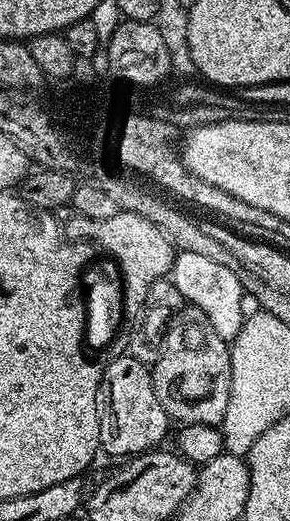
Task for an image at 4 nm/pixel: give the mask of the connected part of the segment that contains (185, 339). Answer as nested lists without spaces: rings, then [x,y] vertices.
[[[172,318],[168,322],[163,333],[163,352],[150,368],[153,393],[157,393],[157,401],[161,401],[161,409],[165,409],[168,420],[180,419],[178,422],[183,425],[200,423],[219,427],[225,417],[225,409],[229,405],[231,349],[228,340],[219,336],[208,323],[195,319]]]

